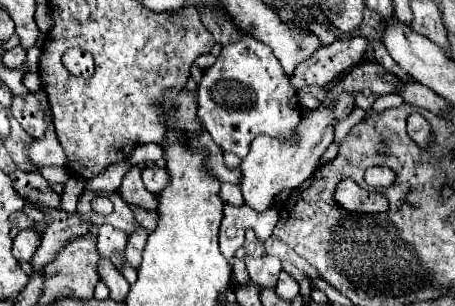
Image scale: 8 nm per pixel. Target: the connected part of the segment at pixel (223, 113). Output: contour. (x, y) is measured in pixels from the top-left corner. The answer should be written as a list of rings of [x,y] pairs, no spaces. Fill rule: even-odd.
[[[250,37],[222,47],[216,63],[202,75],[196,89],[198,119],[212,135],[222,153],[242,157],[242,147],[250,147],[258,135],[270,135],[280,141],[292,141],[300,123],[300,103],[282,65],[266,47]]]

